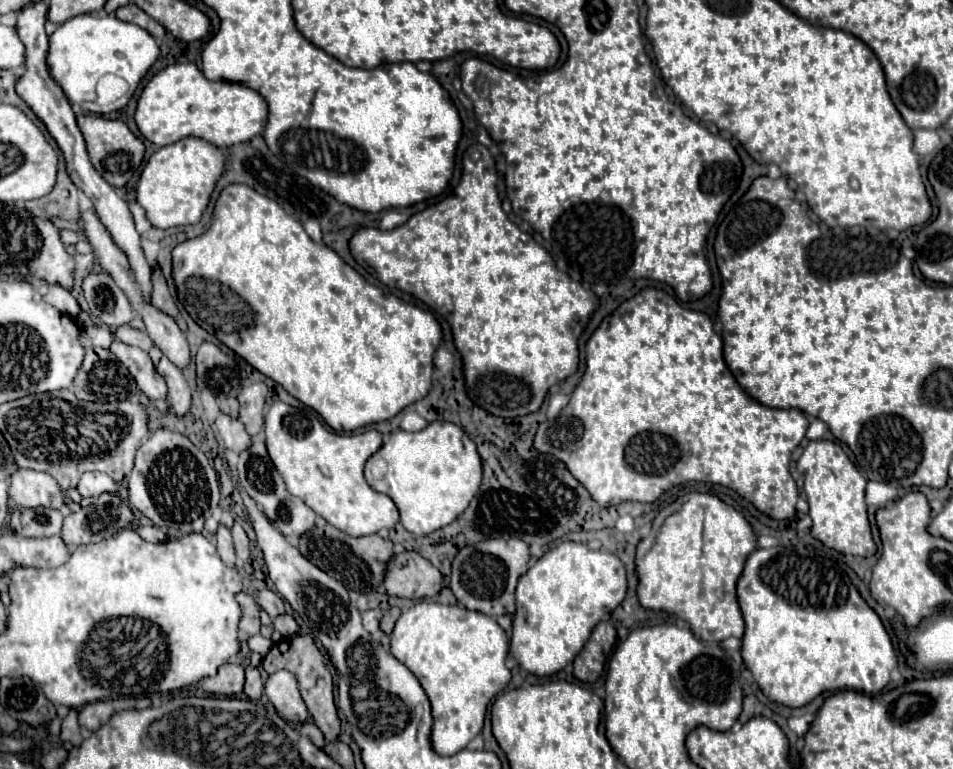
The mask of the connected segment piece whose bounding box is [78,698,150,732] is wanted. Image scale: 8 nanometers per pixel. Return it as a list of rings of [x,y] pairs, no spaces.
[[[118,698],[118,700],[96,700],[80,708],[78,712],[78,722],[80,726],[88,728],[90,732],[98,730],[100,724],[104,724],[114,712],[122,710],[132,710],[132,708],[148,708],[150,700],[148,698]]]

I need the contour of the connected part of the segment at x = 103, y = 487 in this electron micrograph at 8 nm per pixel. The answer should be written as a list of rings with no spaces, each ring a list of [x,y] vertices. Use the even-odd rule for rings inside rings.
[[[86,472],[82,474],[80,482],[78,482],[78,492],[82,498],[92,498],[92,496],[98,496],[102,492],[110,492],[110,490],[116,490],[116,482],[106,476],[104,472]]]

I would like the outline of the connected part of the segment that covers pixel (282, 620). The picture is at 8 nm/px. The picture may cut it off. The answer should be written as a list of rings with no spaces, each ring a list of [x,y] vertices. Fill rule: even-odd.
[[[280,614],[274,618],[274,628],[282,634],[282,636],[290,636],[294,632],[300,630],[300,626],[296,624],[296,620],[290,614]]]

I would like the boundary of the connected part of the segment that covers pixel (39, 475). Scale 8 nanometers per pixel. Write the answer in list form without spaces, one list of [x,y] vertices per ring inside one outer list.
[[[16,470],[12,474],[12,484],[10,484],[10,498],[16,502],[16,506],[22,508],[64,508],[66,506],[66,496],[58,482],[46,474],[46,472],[36,472],[36,470]]]

